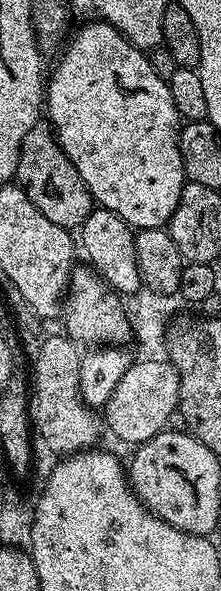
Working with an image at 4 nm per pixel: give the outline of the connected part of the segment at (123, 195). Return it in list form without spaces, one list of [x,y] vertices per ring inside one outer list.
[[[95,21],[86,23],[69,40],[64,55],[47,75],[47,121],[97,207],[114,212],[136,230],[167,227],[186,181],[180,151],[180,113],[174,108],[167,81],[150,68],[147,53],[126,40],[109,22]]]

